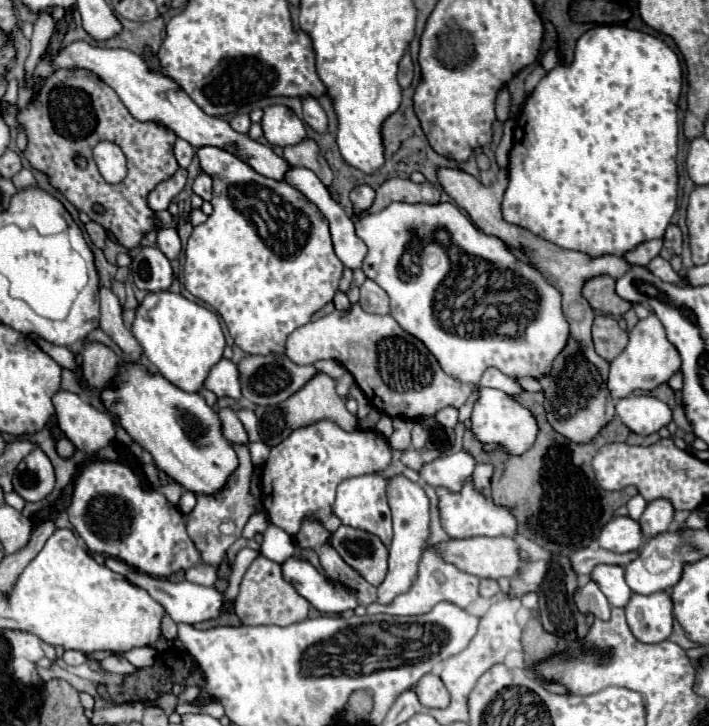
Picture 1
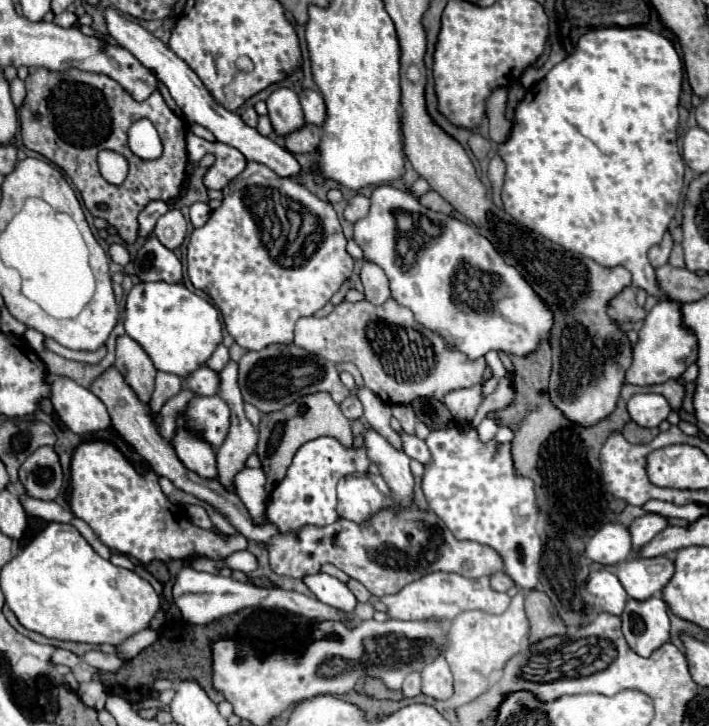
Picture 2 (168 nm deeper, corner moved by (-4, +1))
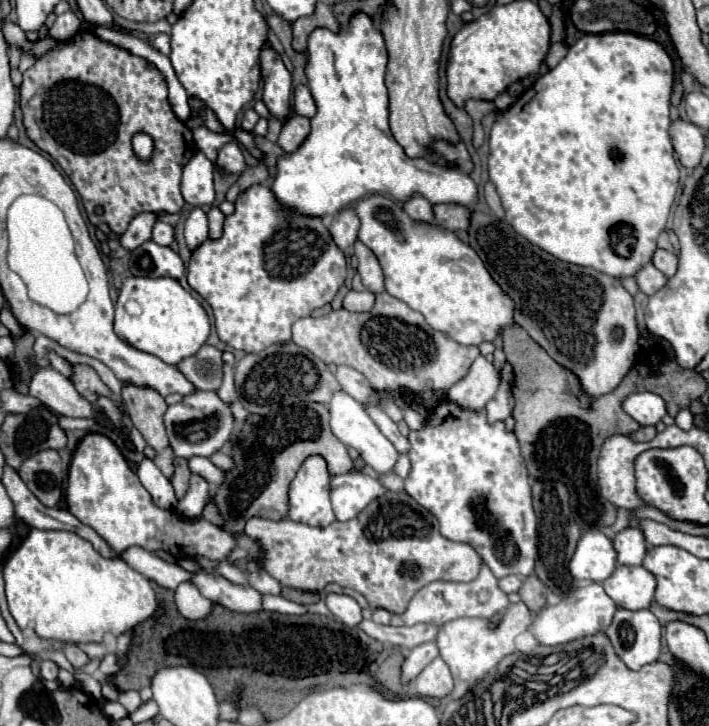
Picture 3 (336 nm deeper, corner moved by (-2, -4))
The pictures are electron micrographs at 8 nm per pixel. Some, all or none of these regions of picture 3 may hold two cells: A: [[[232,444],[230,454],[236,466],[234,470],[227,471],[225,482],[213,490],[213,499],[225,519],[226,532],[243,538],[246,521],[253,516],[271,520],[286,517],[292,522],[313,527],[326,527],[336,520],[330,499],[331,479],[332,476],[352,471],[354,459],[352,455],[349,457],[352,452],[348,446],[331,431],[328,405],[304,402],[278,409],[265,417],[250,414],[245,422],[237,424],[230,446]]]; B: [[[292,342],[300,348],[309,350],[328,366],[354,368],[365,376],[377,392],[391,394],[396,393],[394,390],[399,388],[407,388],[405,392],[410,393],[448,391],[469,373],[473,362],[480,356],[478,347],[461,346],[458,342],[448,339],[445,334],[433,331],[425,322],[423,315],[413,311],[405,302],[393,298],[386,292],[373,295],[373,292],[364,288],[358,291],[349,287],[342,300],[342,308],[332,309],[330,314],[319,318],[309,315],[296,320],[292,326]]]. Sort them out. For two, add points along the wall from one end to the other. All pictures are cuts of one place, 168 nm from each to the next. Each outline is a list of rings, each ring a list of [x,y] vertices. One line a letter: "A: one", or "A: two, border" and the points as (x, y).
A: two, border (332, 475), (322, 455), (309, 455), (289, 482), (286, 516)
B: two, border (376, 295), (369, 311), (352, 311), (342, 307)

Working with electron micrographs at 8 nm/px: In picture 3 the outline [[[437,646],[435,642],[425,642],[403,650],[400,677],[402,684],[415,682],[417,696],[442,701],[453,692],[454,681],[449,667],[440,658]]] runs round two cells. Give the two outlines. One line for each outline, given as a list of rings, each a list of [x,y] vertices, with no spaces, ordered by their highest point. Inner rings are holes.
[[[425,642],[415,648],[403,650],[404,661],[400,672],[402,684],[412,684],[416,680],[423,668],[439,655],[437,646],[435,642]]]
[[[440,655],[423,668],[417,676],[415,682],[415,692],[421,698],[437,698],[442,701],[453,692],[454,681],[449,667]]]

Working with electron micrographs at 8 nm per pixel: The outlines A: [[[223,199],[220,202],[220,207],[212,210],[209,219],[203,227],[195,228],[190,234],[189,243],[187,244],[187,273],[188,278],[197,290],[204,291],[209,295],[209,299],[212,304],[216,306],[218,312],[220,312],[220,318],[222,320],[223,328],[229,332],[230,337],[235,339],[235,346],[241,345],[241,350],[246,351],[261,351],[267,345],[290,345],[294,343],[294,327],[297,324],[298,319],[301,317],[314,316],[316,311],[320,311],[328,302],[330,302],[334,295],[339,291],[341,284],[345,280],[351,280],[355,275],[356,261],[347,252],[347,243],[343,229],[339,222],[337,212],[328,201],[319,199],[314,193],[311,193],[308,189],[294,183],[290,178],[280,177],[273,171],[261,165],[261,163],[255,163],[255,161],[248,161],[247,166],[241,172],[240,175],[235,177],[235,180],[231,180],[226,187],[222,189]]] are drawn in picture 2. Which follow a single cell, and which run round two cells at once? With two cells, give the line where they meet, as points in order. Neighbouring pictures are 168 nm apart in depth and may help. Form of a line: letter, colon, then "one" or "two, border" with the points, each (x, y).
A: one

